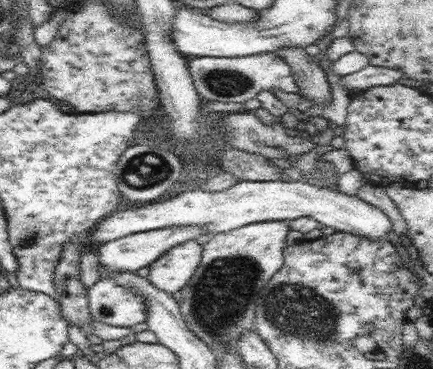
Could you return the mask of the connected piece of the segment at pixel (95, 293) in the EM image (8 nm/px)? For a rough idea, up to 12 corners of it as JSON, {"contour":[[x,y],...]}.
{"contour":[[114,277],[88,289],[91,316],[129,328],[148,318],[146,299]]}

